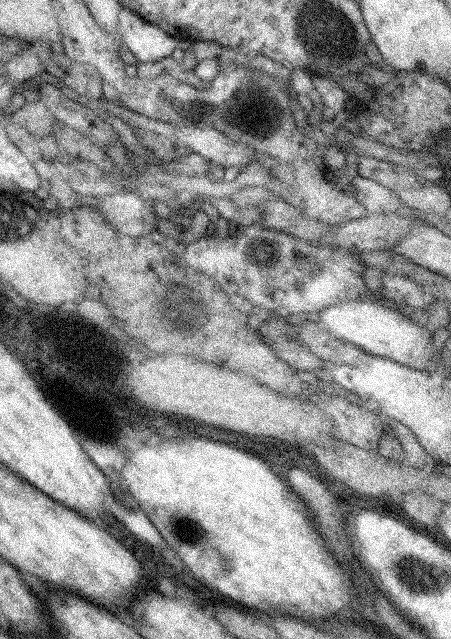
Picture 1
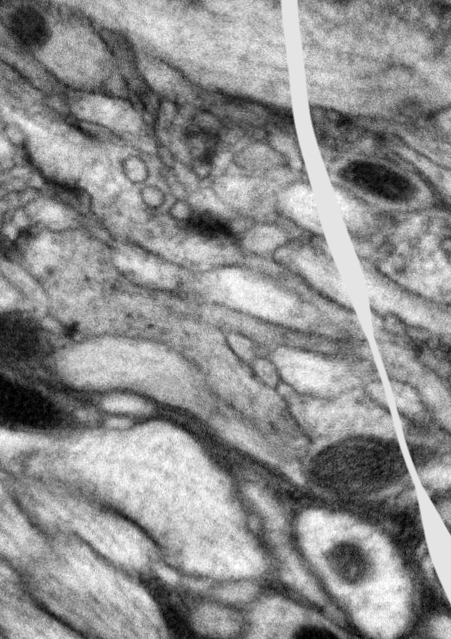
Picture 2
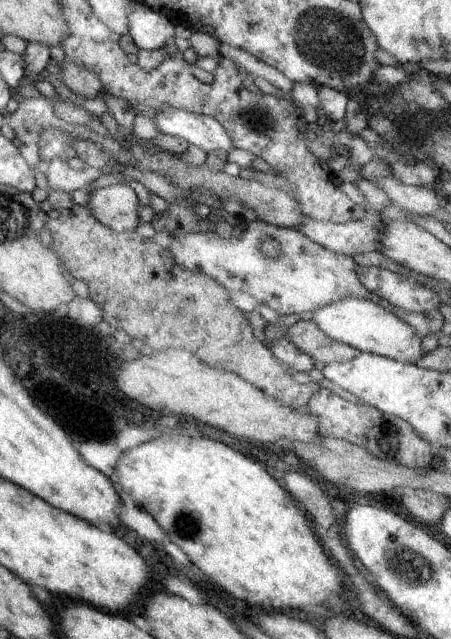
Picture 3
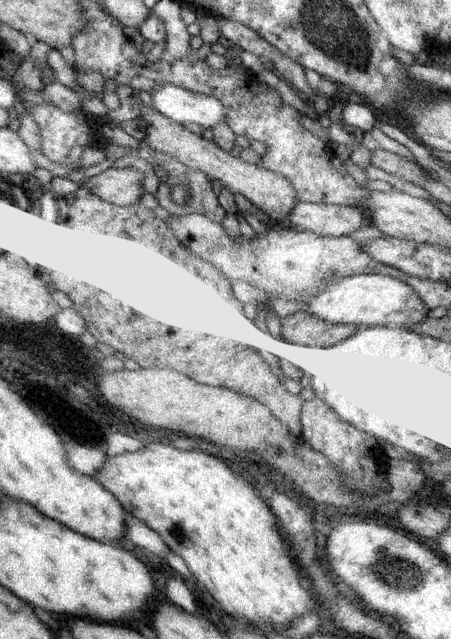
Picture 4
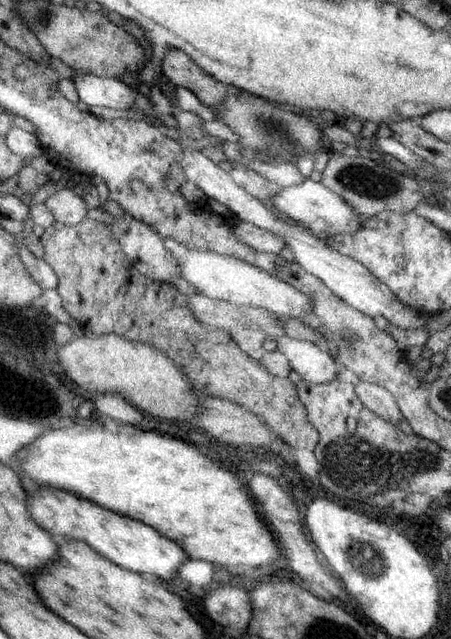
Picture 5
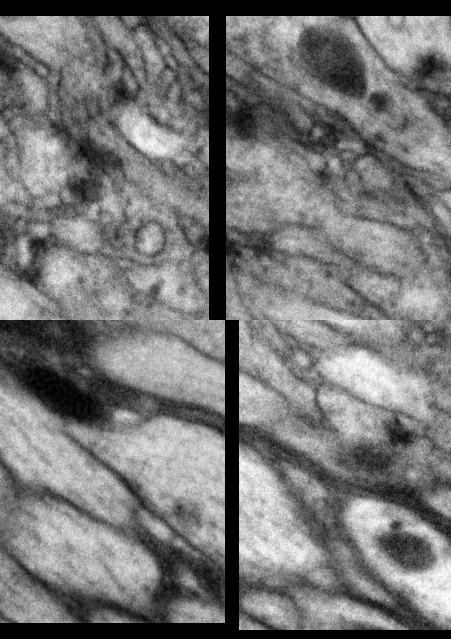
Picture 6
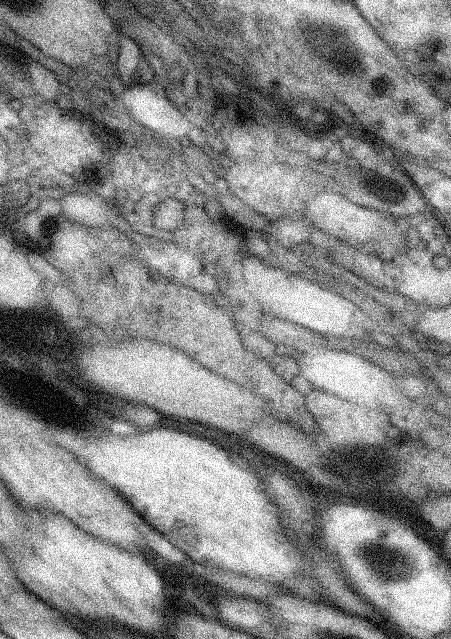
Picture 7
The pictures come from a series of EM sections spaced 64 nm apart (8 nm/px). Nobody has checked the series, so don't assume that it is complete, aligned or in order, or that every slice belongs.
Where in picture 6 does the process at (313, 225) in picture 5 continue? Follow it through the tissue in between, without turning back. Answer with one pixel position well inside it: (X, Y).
(378, 246)

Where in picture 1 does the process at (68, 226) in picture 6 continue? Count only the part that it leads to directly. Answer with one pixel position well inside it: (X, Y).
(129, 212)

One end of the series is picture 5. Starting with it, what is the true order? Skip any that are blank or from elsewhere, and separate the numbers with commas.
5, 2, 7, 6, 4, 3, 1

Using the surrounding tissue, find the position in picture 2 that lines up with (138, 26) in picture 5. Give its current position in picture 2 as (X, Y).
(123, 41)

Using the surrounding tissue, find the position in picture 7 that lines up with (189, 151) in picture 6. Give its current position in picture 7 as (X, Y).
(208, 132)

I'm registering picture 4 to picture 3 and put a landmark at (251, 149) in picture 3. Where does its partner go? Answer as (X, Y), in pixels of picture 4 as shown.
(258, 135)

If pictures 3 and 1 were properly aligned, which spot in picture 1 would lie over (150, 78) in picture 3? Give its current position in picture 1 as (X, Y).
(149, 91)

